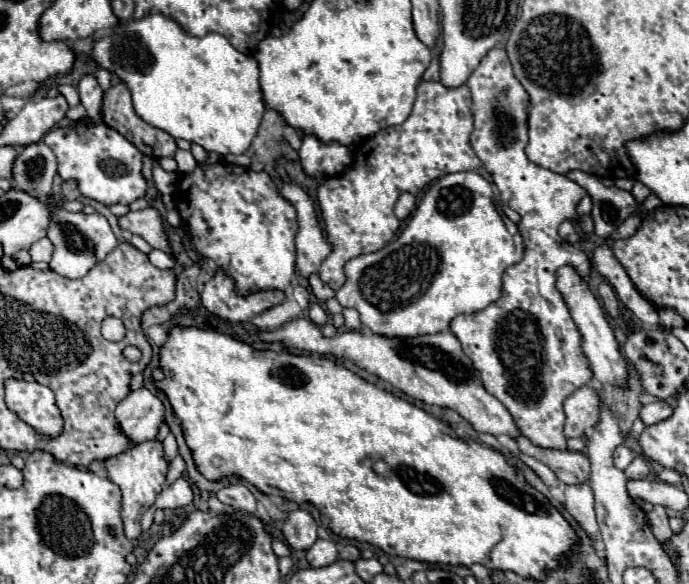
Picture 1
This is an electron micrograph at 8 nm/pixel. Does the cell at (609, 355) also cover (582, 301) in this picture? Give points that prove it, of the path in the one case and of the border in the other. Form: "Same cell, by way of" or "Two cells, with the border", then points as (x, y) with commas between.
Same cell, by way of (600, 327)

